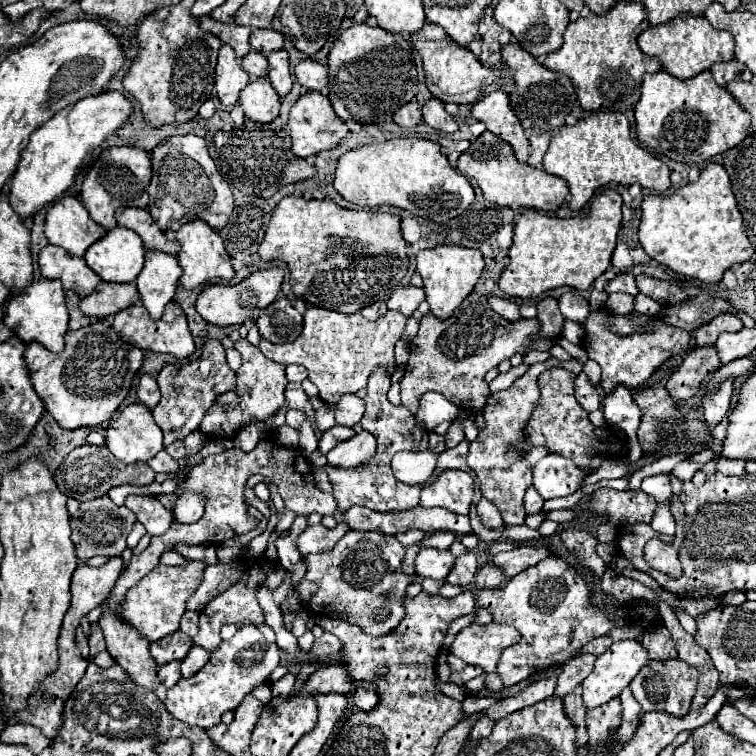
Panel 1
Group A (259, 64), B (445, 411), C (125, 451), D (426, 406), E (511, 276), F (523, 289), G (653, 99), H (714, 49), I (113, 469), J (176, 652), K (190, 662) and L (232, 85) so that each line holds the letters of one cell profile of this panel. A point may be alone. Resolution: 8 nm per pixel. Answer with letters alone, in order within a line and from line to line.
A
B D
C
E F
G
H
I
J
K
L

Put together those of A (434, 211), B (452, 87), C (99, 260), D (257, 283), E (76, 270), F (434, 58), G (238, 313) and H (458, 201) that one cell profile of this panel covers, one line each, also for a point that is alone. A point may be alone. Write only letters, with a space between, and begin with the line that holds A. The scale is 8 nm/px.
A H
B F
C
D G
E

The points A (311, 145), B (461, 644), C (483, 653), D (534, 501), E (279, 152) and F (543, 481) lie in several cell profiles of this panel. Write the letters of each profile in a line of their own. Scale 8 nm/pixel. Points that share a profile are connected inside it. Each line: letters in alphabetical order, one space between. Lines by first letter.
A
B C
D
E
F

